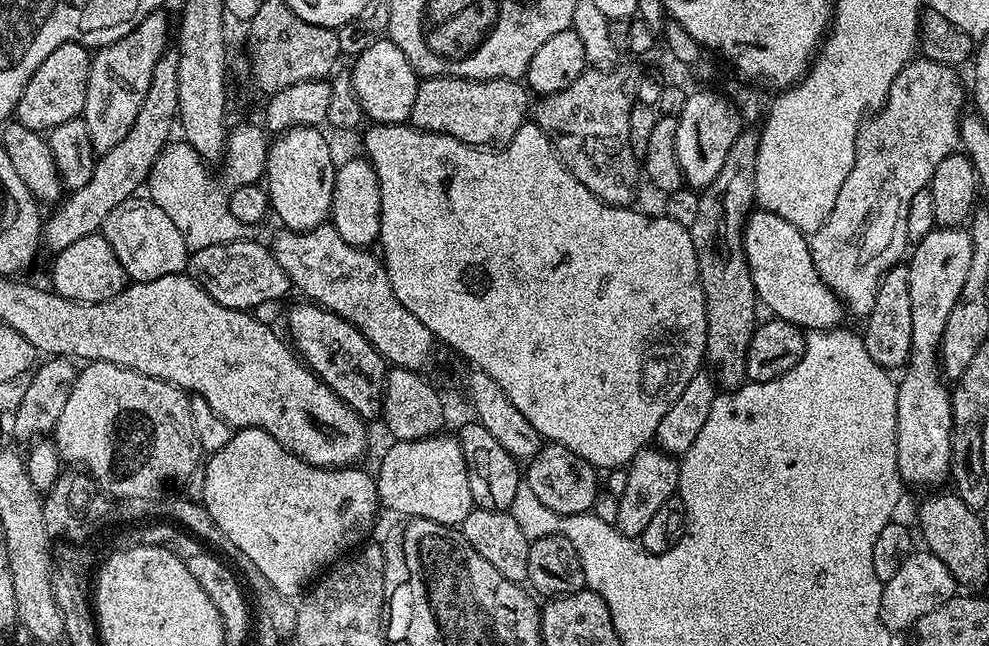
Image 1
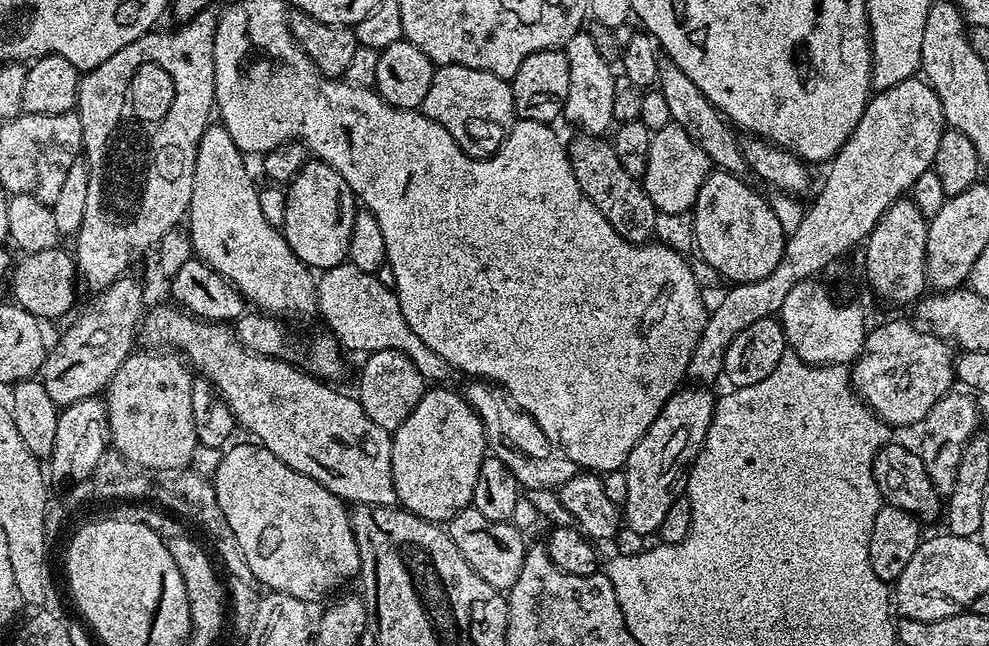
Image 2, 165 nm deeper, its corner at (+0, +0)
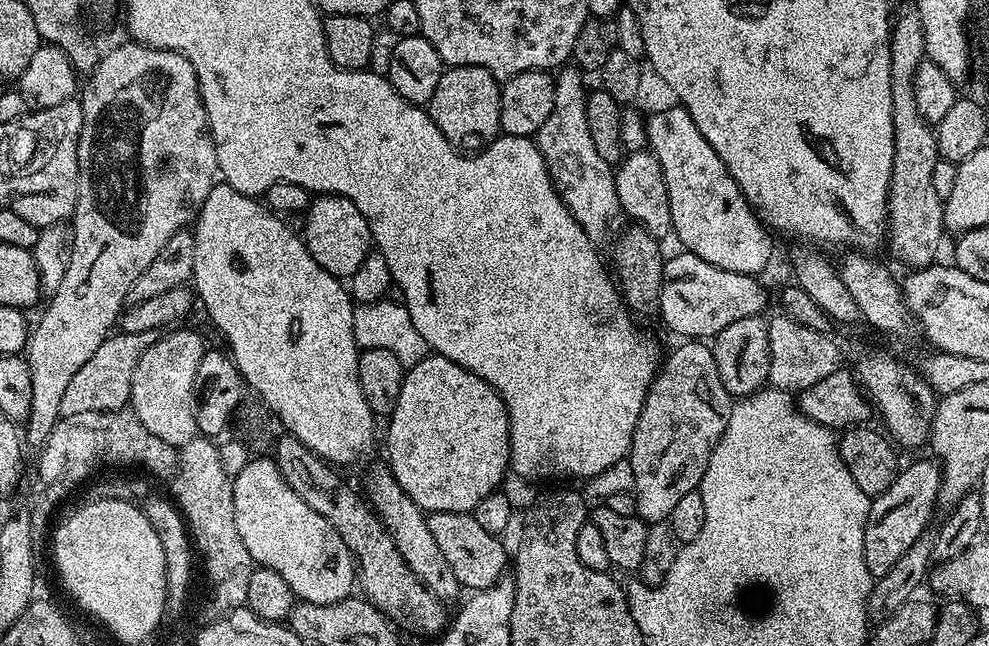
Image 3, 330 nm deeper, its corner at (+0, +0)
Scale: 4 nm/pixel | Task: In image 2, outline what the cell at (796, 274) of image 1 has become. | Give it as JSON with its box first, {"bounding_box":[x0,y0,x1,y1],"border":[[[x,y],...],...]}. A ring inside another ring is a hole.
{"bounding_box":[692,170,786,284],"border":[[[713,170],[698,190],[692,220],[699,259],[728,282],[745,284],[766,278],[784,253],[786,233],[771,203],[763,200],[739,175]],[[696,216],[696,217],[695,217]]]}

